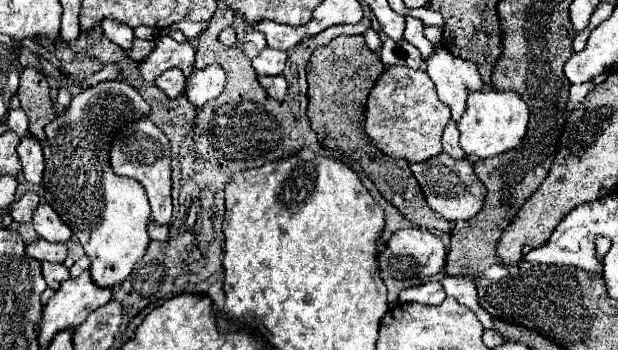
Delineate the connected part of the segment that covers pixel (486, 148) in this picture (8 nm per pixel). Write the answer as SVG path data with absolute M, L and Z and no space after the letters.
M479 91L467 97L467 109L459 119L461 147L469 157L495 157L509 149L515 149L527 133L529 109L523 99L513 91Z

